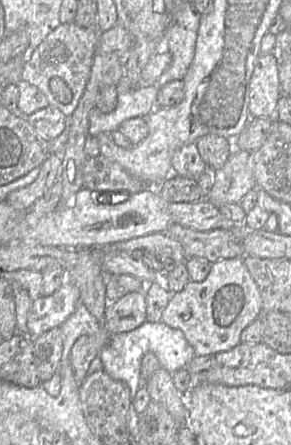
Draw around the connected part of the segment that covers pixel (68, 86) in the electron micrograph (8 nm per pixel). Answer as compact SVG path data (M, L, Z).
M75 22L60 24L33 51L28 52L25 60L22 81L36 86L47 97L49 104L58 108L67 118L75 111L90 79L93 58L97 52L100 31L97 27L80 27Z

